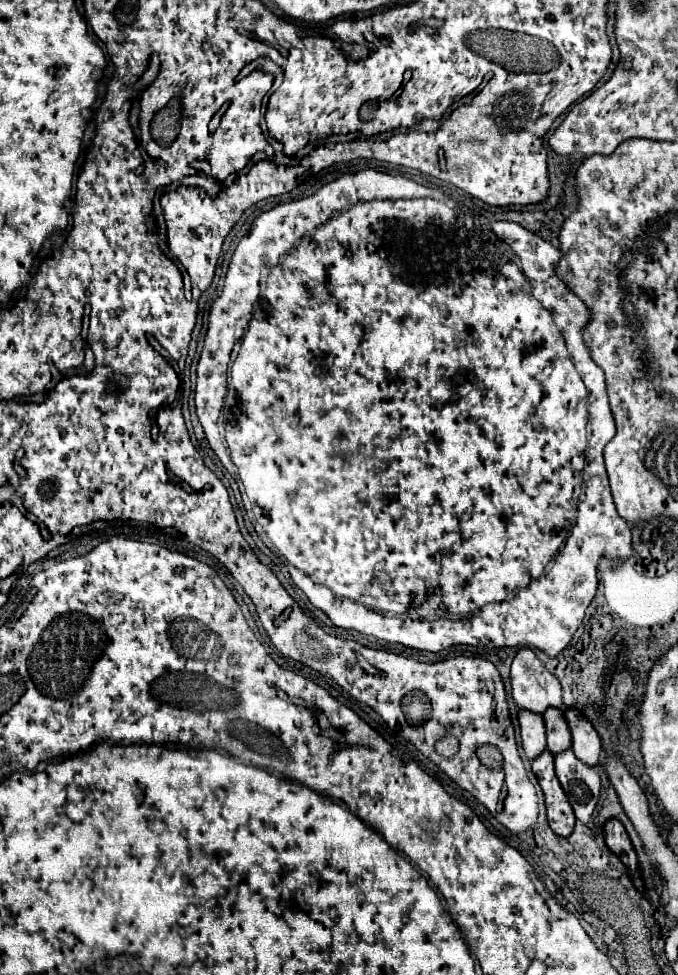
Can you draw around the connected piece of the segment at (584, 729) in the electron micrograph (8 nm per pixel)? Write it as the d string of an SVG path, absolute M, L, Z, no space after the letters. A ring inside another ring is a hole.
M566 708L564 716L572 732L572 750L576 758L580 758L588 766L598 766L602 744L592 722L586 716L582 716L578 708Z

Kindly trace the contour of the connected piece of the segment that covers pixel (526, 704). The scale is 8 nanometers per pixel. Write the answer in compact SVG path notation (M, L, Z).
M520 648L510 670L512 698L518 708L544 712L550 706L562 706L562 686L538 660L530 648Z

